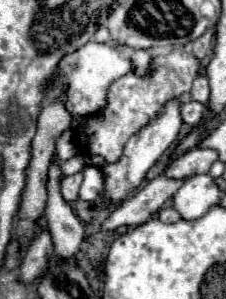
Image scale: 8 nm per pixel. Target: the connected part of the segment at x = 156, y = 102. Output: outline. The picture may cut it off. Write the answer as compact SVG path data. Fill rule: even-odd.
M176 48L164 56L154 56L150 62L150 72L146 76L138 76L132 70L130 74L110 84L110 90L106 94L106 106L98 114L88 116L86 126L82 130L76 130L76 142L86 152L102 156L110 164L116 162L122 154L124 144L134 132L146 126L168 100L180 98L184 92L190 92L190 86L198 76L198 68L200 60L192 54L186 56L182 48Z

